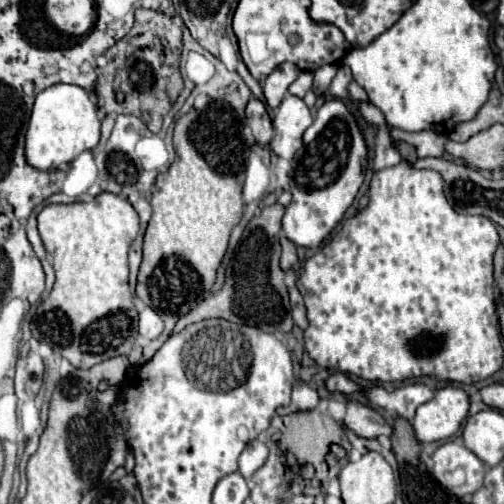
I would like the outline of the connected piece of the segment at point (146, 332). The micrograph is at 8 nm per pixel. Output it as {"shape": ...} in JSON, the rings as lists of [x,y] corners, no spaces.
{"shape":[[[145,308],[139,314],[139,334],[147,340],[153,340],[161,332],[163,332],[163,318],[153,308]]]}

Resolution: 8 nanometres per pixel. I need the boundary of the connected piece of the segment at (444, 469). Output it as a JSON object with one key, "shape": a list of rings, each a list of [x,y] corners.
{"shape":[[[449,440],[433,454],[433,476],[455,496],[473,494],[483,486],[485,464],[461,440]]]}

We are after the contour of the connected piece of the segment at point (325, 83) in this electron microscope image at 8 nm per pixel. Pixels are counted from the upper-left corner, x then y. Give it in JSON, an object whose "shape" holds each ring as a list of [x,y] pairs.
{"shape":[[[327,64],[327,66],[317,68],[313,74],[315,74],[313,92],[315,92],[315,96],[321,96],[321,94],[329,88],[331,80],[335,78],[335,74],[337,74],[337,66],[335,66],[335,64]]]}

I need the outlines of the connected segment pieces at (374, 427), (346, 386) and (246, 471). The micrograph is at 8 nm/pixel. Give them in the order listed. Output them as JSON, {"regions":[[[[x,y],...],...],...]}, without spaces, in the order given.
{"regions":[[[[357,400],[347,402],[343,422],[349,430],[353,430],[357,436],[363,436],[363,438],[377,438],[381,434],[391,436],[391,426],[385,420],[385,416],[381,416],[379,412],[375,412],[373,408]]],[[[333,374],[329,380],[327,380],[327,388],[331,392],[341,392],[341,394],[353,394],[359,390],[357,384],[353,384],[347,376],[343,374]]],[[[253,440],[239,456],[239,472],[249,478],[257,468],[261,468],[267,460],[267,446],[261,440]]]]}

